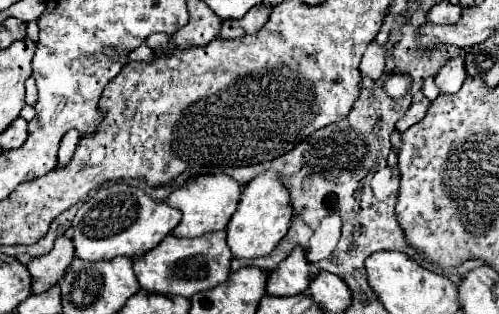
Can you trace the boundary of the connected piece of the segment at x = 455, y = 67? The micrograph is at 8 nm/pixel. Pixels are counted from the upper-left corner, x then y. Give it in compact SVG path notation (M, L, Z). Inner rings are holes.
M454 57L448 59L446 65L438 71L436 75L436 85L442 93L456 93L462 83L466 79L466 71L464 71L464 59L462 57Z

